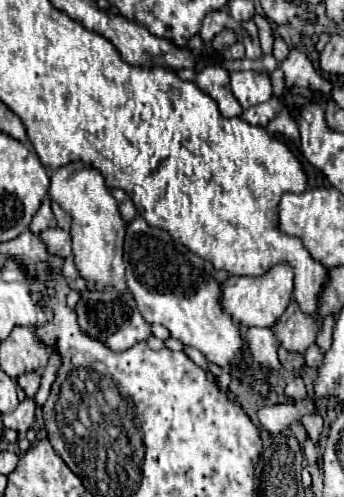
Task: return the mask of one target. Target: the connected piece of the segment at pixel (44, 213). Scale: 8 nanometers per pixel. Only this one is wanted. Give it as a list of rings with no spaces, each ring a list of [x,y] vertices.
[[[46,197],[38,209],[38,213],[34,215],[32,223],[30,223],[30,231],[32,233],[42,233],[44,229],[50,229],[50,227],[56,227],[56,217],[52,213],[52,207],[50,207],[50,197]]]

